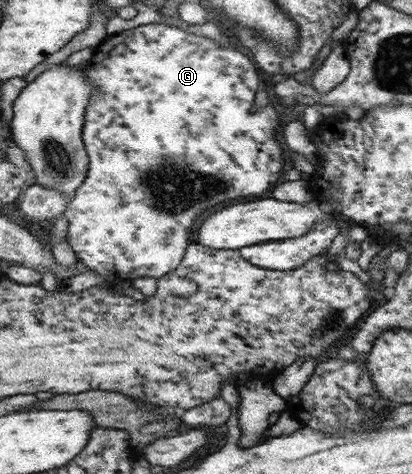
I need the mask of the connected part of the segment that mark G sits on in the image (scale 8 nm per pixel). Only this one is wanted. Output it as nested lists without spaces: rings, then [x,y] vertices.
[[[151,23],[108,36],[96,50],[87,65],[88,78],[91,78],[100,89],[94,94],[92,105],[89,105],[88,120],[84,130],[84,139],[91,157],[92,168],[85,185],[73,197],[69,210],[65,212],[65,217],[69,217],[69,223],[71,223],[69,238],[76,260],[81,262],[82,266],[87,266],[89,270],[104,276],[114,274],[123,281],[134,281],[143,277],[159,279],[180,266],[185,248],[189,244],[193,220],[199,214],[229,200],[265,195],[265,192],[274,188],[275,184],[283,183],[285,156],[283,156],[281,144],[277,142],[277,130],[281,126],[281,120],[273,104],[251,112],[255,104],[257,84],[259,84],[257,70],[249,57],[235,47],[224,48],[212,39],[193,35],[179,27]]]

